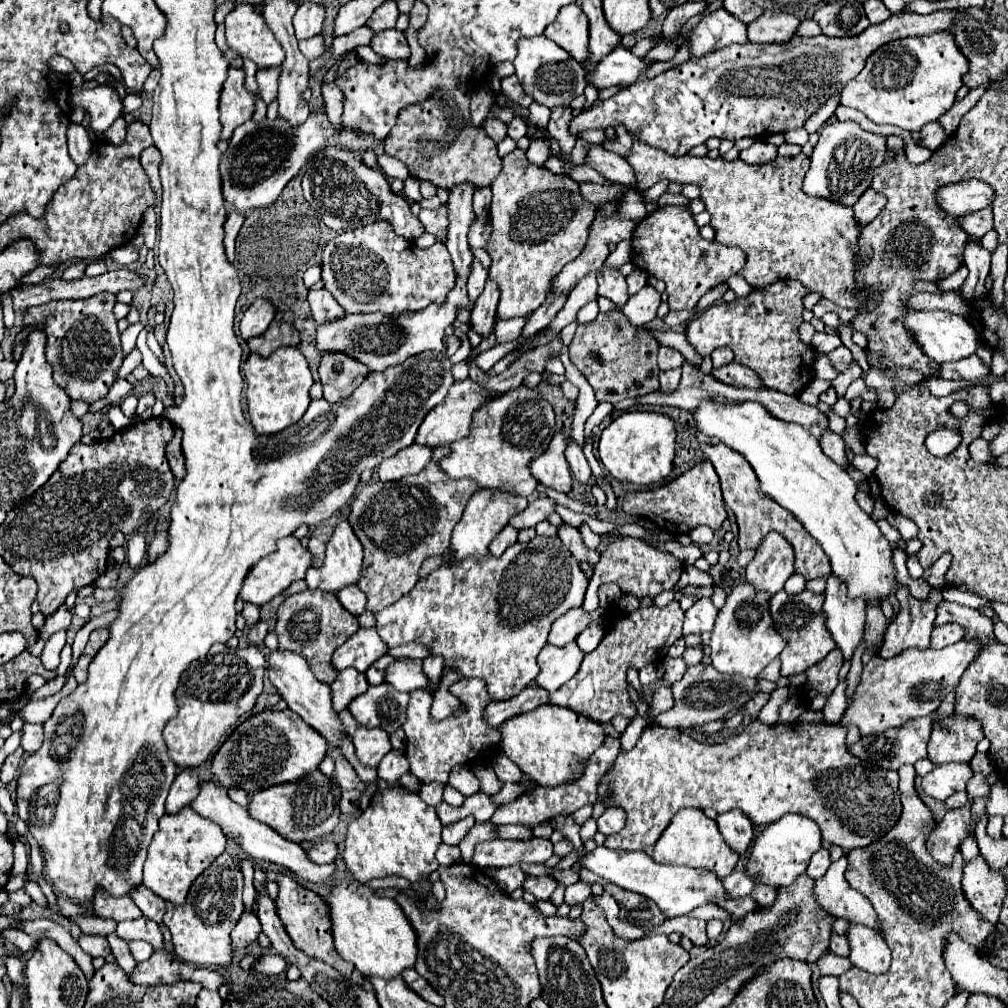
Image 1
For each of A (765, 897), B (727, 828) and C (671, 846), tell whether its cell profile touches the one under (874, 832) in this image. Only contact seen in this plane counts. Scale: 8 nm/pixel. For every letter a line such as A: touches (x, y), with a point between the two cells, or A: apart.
A: apart
B: touches (741, 811)
C: touches (673, 816)

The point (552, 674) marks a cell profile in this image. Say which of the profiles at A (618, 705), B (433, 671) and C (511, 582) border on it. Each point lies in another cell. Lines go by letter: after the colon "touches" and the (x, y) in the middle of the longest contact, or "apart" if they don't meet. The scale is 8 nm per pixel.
A: touches (565, 682)
B: apart
C: touches (538, 663)

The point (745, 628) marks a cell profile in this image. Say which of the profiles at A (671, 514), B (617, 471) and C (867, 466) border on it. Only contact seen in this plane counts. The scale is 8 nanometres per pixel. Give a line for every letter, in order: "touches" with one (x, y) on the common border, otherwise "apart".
A: apart
B: apart
C: apart

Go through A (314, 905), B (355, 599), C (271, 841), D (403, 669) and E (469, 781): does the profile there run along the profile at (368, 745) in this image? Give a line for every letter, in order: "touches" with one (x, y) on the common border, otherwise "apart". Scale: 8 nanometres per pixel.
A: apart
B: apart
C: apart
D: apart
E: apart

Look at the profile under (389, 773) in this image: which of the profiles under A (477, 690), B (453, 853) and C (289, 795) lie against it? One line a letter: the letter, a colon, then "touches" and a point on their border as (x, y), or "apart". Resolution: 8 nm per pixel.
A: touches (406, 759)
B: apart
C: apart

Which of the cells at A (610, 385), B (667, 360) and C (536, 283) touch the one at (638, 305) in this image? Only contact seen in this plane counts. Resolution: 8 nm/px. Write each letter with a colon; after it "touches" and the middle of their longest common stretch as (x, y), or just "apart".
A: touches (629, 319)
B: apart
C: apart

